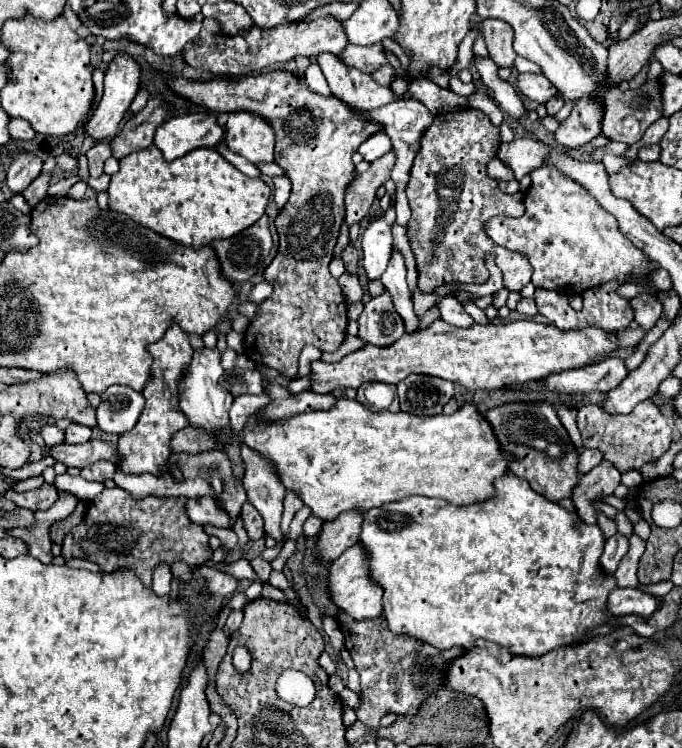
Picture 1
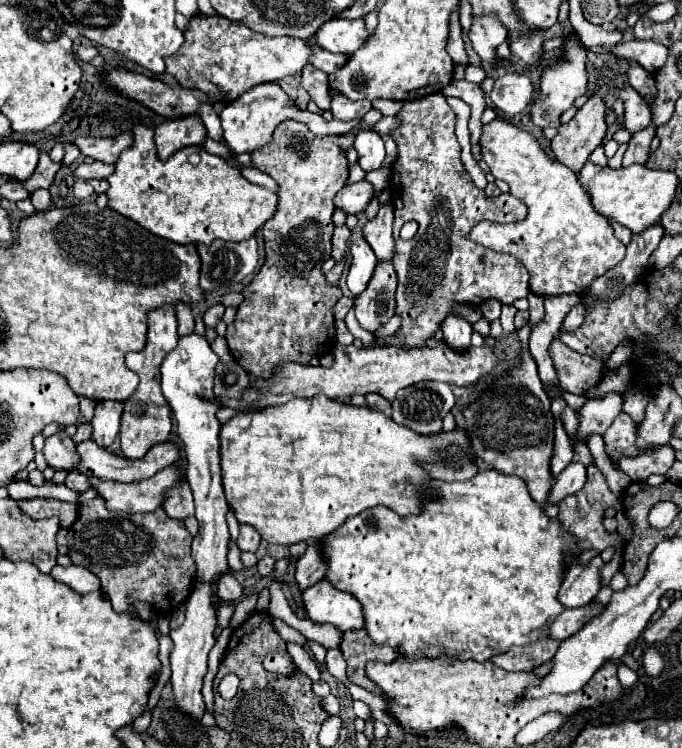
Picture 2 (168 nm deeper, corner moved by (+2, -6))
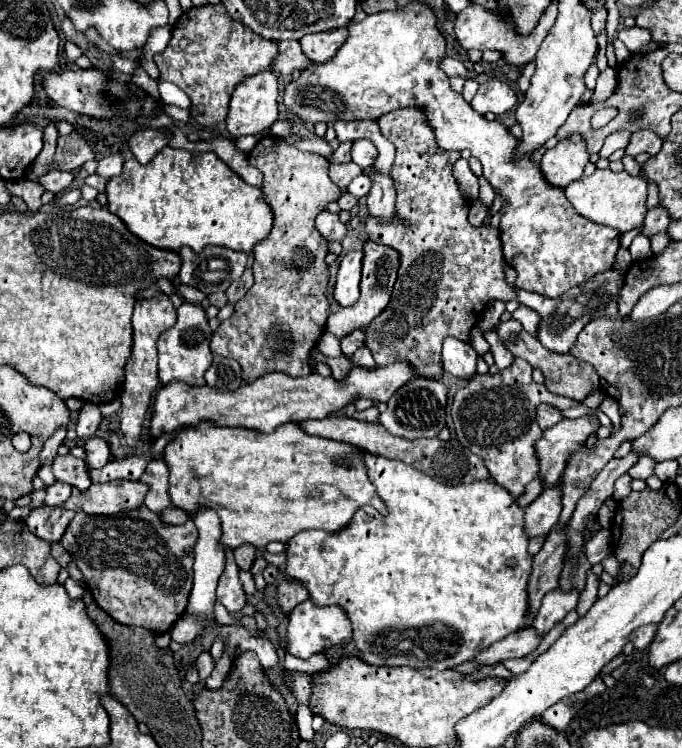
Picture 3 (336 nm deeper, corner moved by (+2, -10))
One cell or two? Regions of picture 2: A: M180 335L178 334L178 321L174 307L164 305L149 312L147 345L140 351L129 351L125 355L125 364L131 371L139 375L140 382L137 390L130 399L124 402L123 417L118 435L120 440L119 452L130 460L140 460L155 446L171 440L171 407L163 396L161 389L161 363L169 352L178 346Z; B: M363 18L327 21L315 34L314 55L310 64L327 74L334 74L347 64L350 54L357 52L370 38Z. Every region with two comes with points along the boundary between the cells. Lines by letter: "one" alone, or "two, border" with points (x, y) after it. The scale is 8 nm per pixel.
A: one
B: two, border (316, 45), (332, 52), (346, 53), (348, 55)

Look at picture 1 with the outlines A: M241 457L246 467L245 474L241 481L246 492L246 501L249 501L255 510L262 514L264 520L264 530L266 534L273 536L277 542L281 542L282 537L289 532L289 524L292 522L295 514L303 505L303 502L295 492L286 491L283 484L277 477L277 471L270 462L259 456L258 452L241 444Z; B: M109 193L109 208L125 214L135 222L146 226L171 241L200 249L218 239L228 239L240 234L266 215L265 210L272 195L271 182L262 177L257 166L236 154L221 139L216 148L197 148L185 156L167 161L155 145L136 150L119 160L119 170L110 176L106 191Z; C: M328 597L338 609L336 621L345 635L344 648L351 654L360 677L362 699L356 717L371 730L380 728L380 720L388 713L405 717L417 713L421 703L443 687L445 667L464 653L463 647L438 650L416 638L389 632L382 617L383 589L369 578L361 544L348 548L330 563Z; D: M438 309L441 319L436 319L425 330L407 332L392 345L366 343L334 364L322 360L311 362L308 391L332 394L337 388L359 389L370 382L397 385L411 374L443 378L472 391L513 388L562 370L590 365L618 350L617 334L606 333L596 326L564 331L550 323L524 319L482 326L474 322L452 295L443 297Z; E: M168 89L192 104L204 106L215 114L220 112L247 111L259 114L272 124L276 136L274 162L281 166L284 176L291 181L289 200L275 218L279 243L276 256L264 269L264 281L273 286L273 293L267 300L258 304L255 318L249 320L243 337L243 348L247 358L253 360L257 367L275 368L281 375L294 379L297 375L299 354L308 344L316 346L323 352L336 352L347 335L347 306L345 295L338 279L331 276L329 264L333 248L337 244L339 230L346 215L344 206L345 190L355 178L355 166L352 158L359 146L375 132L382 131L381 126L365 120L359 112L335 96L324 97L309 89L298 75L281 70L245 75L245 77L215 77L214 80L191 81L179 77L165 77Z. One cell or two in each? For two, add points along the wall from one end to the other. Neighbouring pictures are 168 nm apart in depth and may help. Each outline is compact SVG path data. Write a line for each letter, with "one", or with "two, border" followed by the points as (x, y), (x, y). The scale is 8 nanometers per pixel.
A: two, border (286, 491), (282, 499), (283, 508), (279, 520), (279, 529), (283, 535)
B: two, border (215, 149), (242, 173), (251, 177), (261, 177)
C: two, border (338, 611), (348, 613), (355, 619), (381, 617)
D: two, border (441, 319), (451, 325), (464, 328), (476, 323)
E: one

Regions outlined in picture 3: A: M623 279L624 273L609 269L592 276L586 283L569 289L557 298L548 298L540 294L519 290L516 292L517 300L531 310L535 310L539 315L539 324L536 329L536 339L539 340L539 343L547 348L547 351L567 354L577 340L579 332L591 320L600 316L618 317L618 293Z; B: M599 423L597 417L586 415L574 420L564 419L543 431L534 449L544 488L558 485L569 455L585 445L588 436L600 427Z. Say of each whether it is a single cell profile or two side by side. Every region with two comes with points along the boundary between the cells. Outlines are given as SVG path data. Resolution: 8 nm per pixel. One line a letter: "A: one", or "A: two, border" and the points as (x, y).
A: one
B: one

